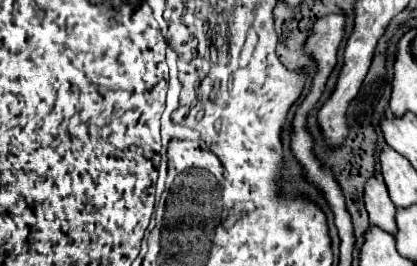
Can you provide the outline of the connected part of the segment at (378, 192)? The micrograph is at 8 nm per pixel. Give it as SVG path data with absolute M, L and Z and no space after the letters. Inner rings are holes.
M370 177L368 183L364 185L364 205L370 217L370 223L388 231L388 233L396 233L396 207L392 205L386 185L378 179L378 177Z

